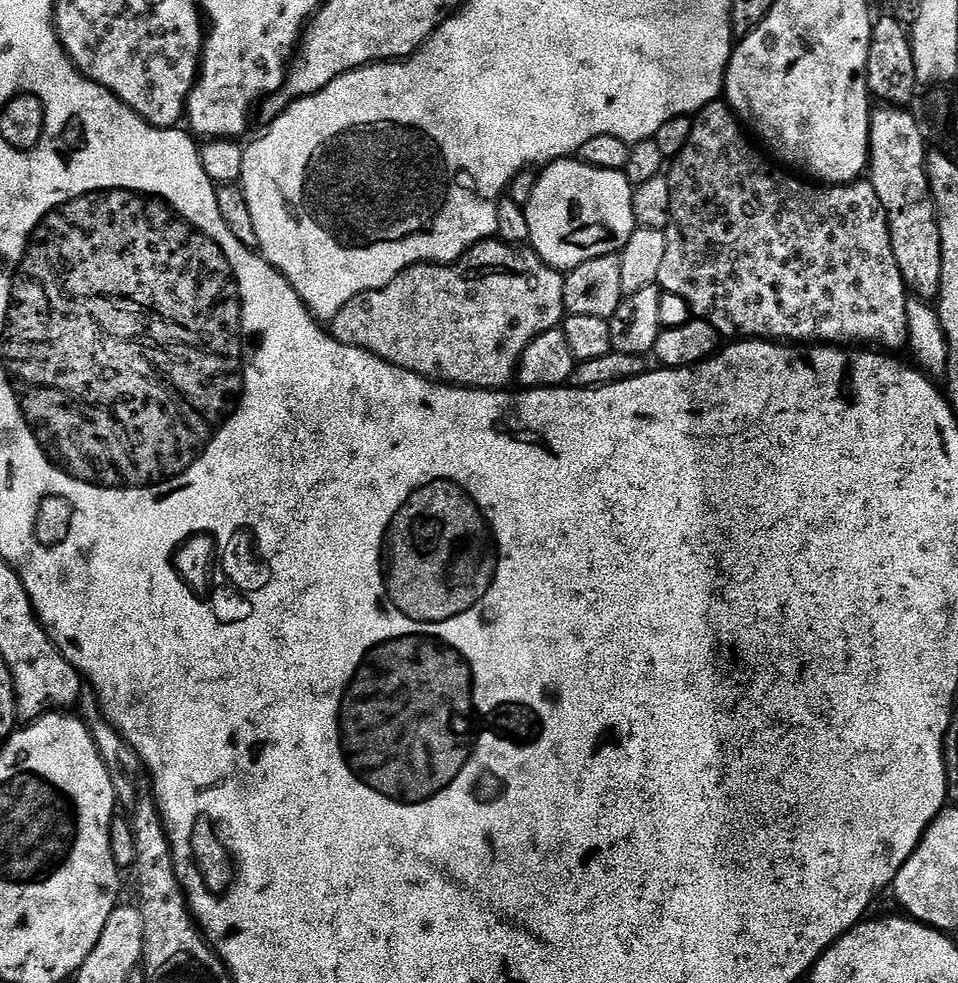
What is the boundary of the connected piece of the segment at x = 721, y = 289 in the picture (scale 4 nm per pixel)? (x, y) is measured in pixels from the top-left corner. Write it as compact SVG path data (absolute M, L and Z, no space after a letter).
M723 99L708 104L701 112L695 113L690 130L690 142L686 142L686 150L675 156L667 169L672 222L671 227L667 229L668 245L666 254L662 257L662 270L658 270L658 283L661 289L670 294L678 294L678 298L686 298L693 317L710 322L710 326L714 326L714 330L718 330L724 338L799 342L804 346L871 346L876 350L903 349L908 342L906 304L910 299L910 293L904 286L898 262L894 262L886 210L874 186L864 178L857 180L855 184L817 186L787 171L775 172L774 169L764 165L763 158L752 149L751 142L744 137L740 127L742 127L741 121Z

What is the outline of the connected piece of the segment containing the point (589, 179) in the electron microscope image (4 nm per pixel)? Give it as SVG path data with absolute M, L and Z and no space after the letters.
M565 158L543 165L536 178L534 194L530 194L530 202L523 205L526 226L530 226L528 244L549 266L561 270L574 269L594 258L617 255L624 249L626 242L630 242L630 234L634 234L637 228L633 191L633 184L624 177L623 172L595 168L583 164L578 158Z

